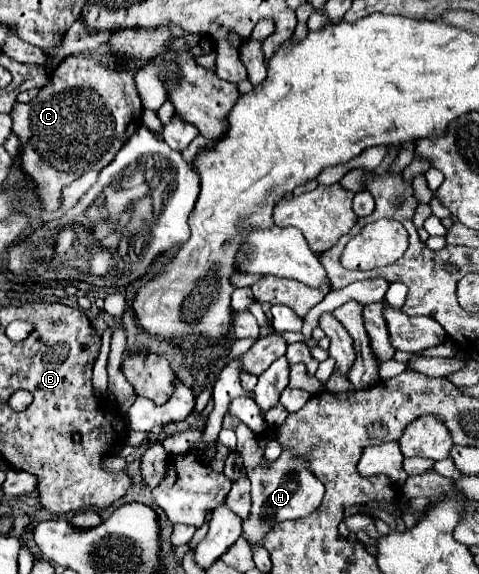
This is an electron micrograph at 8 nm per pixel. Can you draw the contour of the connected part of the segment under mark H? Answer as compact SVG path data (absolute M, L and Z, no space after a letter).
M241 423L237 429L237 451L243 457L243 465L247 469L247 477L251 479L251 513L247 521L243 523L243 537L247 543L263 545L265 535L273 529L275 523L287 521L293 517L307 517L311 515L323 501L325 485L309 471L309 461L305 457L299 457L291 453L291 449L283 449L281 457L271 461L266 467L264 451L259 448L259 438L245 423Z

